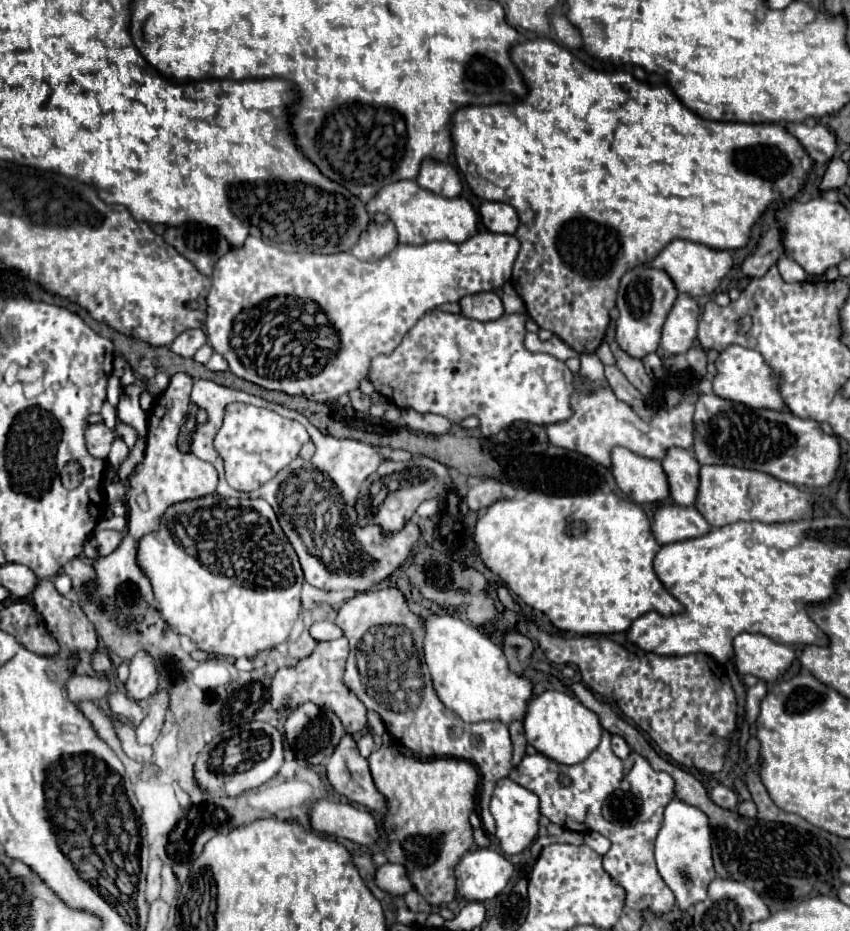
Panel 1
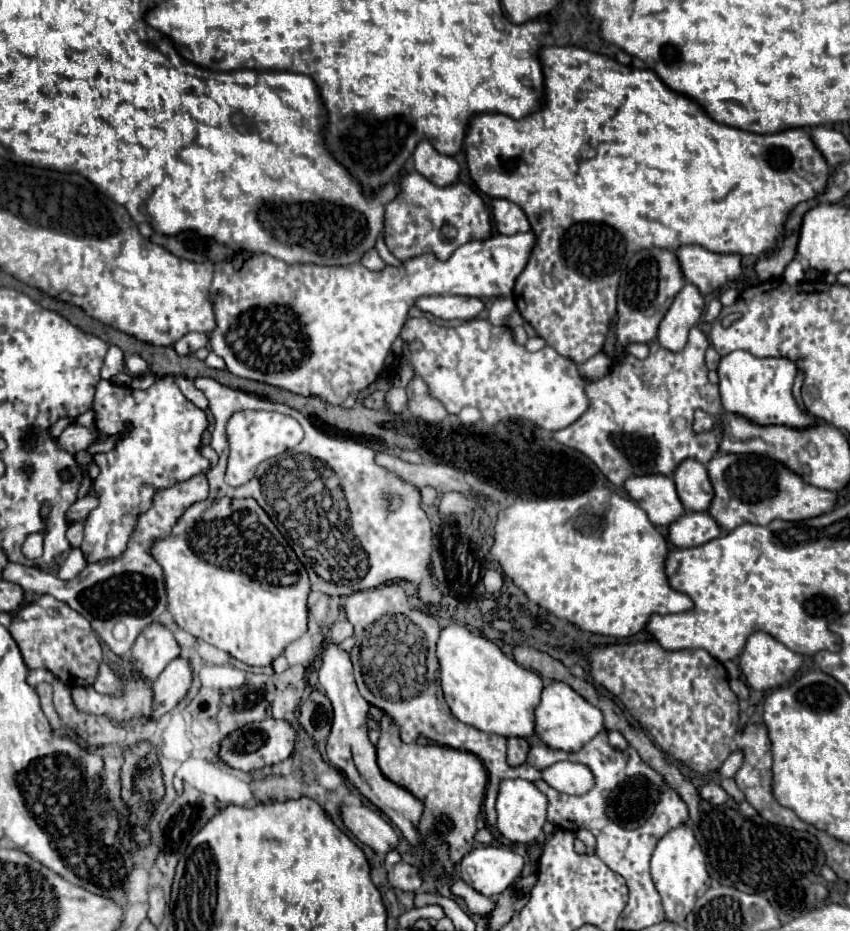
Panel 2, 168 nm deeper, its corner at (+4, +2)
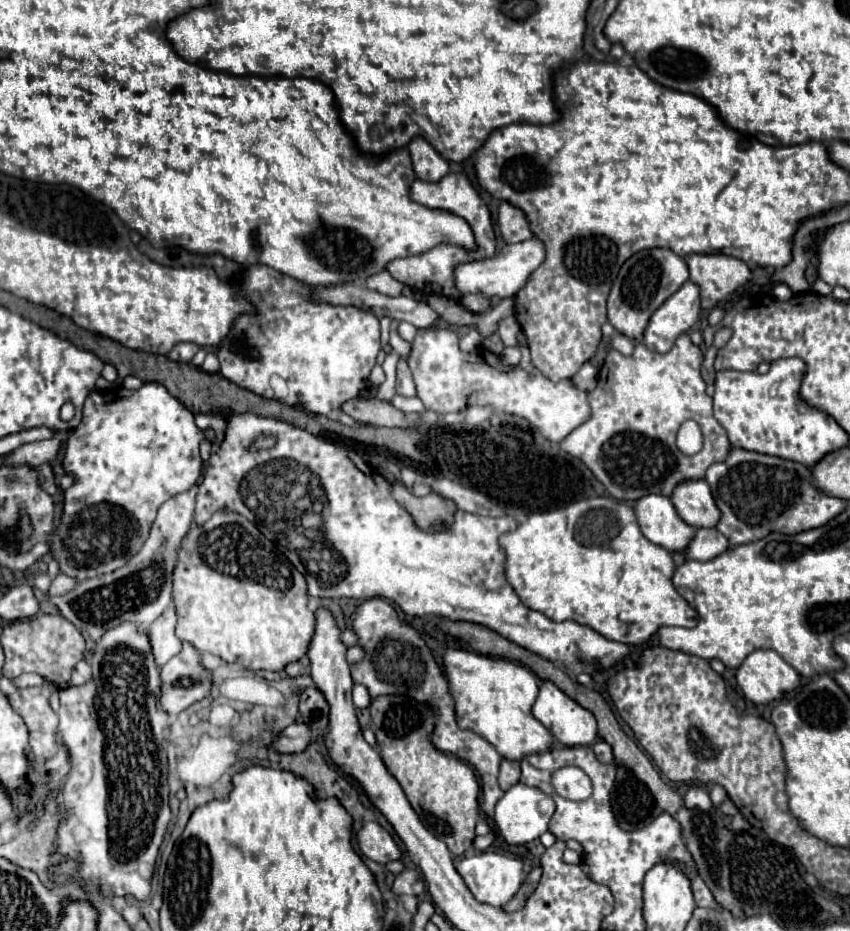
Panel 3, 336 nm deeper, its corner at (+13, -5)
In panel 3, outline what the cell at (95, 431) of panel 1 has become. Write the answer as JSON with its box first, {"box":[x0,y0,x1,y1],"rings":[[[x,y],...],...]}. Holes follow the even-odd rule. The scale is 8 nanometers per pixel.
{"box":[6,437,62,465],"rings":[[[52,437],[52,439],[46,439],[46,441],[36,441],[36,443],[28,443],[28,445],[22,445],[18,449],[14,449],[8,457],[6,457],[6,465],[22,465],[22,463],[28,463],[28,465],[42,465],[42,463],[48,463],[48,461],[54,461],[60,453],[60,447],[62,447],[62,441]]]}

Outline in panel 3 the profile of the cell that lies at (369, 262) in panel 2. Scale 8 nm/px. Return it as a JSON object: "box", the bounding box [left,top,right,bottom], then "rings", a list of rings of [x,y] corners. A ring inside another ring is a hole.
{"box":[366,271,402,297],"rings":[[[380,271],[378,275],[370,275],[370,279],[366,279],[366,289],[378,291],[382,295],[398,297],[402,291],[402,283],[396,281],[388,271]]]}

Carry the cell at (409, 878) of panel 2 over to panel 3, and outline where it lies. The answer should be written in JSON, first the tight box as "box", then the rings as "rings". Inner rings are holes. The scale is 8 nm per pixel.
{"box":[392,869,426,895],"rings":[[[404,869],[402,873],[396,875],[396,879],[392,883],[392,891],[396,895],[418,895],[418,893],[424,893],[424,889],[426,889],[426,885],[422,879],[418,885],[418,871],[416,869]]]}

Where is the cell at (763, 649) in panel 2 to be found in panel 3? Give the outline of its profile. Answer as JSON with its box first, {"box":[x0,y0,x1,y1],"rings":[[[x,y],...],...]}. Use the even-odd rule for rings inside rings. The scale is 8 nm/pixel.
{"box":[736,649,800,703],"rings":[[[756,649],[736,669],[736,681],[752,703],[770,703],[794,691],[800,675],[776,651]]]}

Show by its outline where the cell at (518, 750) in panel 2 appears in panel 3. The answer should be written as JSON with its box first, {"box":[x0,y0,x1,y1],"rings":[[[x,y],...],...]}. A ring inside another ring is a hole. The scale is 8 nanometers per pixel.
{"box":[500,759,520,789],"rings":[[[502,759],[500,763],[500,789],[510,789],[514,783],[518,783],[520,779],[520,761],[510,761],[510,759]]]}

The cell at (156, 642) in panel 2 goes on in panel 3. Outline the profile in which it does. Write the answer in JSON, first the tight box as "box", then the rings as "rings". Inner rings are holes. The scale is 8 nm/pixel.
{"box":[148,607,182,665],"rings":[[[168,607],[148,627],[148,635],[150,635],[150,643],[152,643],[152,651],[154,651],[154,661],[158,665],[168,663],[174,655],[178,655],[178,651],[182,651],[182,641],[174,635],[174,629],[176,629],[176,613],[172,607]]]}

